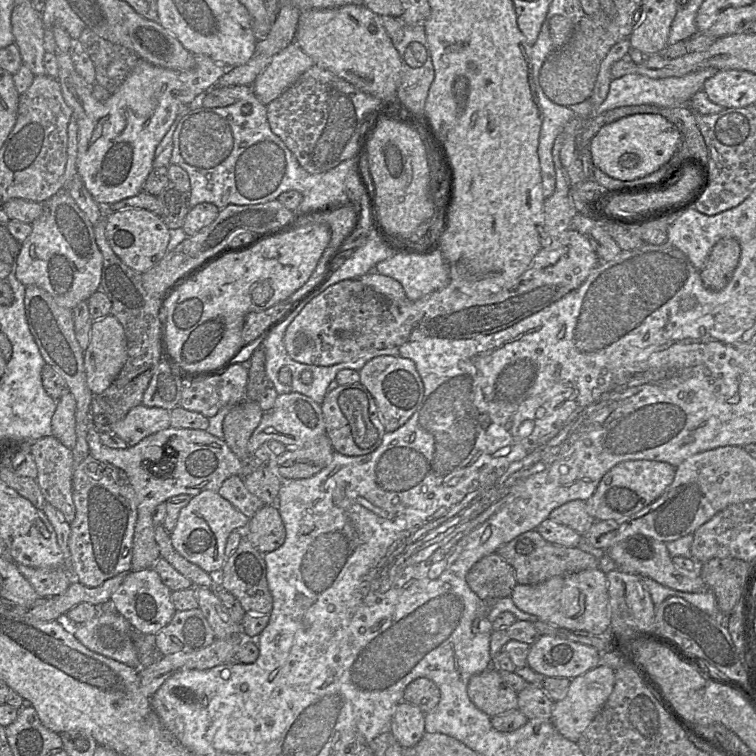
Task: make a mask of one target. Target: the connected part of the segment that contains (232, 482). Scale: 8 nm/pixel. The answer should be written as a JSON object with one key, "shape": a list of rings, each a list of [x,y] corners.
{"shape":[[[238,475],[226,479],[217,492],[249,519],[264,506],[259,498],[247,490],[244,479]]]}

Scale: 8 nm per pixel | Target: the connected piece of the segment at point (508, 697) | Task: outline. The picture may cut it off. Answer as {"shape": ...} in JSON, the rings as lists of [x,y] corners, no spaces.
{"shape":[[[495,668],[473,675],[467,693],[472,703],[490,717],[518,708],[518,693],[504,682]]]}

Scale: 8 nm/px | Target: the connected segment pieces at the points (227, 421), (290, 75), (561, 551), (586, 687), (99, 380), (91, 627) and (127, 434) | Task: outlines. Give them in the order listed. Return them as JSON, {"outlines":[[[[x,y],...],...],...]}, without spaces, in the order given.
{"outlines":[[[[245,400],[230,409],[223,420],[223,440],[239,458],[249,456],[247,445],[264,412],[258,402]]],[[[293,41],[273,56],[269,65],[253,83],[253,91],[256,97],[267,106],[313,65],[312,58]]],[[[535,529],[526,531],[497,551],[515,573],[518,584],[539,584],[555,576],[599,567],[599,560],[580,547],[565,547],[545,540]]],[[[599,664],[570,680],[565,698],[554,702],[550,721],[558,732],[572,742],[578,742],[583,731],[588,727],[603,708],[612,693],[615,681],[615,670],[607,665]]],[[[109,314],[94,320],[89,345],[84,350],[87,386],[98,395],[116,379],[127,360],[127,339],[123,326]]],[[[99,613],[91,620],[75,625],[68,623],[71,634],[87,649],[139,669],[133,643],[136,633],[119,613]]],[[[140,404],[127,415],[110,425],[111,432],[120,437],[129,447],[145,437],[170,427],[170,411],[160,407]]]]}

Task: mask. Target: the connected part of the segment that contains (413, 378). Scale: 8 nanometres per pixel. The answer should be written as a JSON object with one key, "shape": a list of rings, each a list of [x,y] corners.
{"shape":[[[378,356],[359,370],[363,386],[372,395],[386,432],[392,432],[405,424],[420,407],[424,398],[424,386],[415,363],[401,356]]]}

